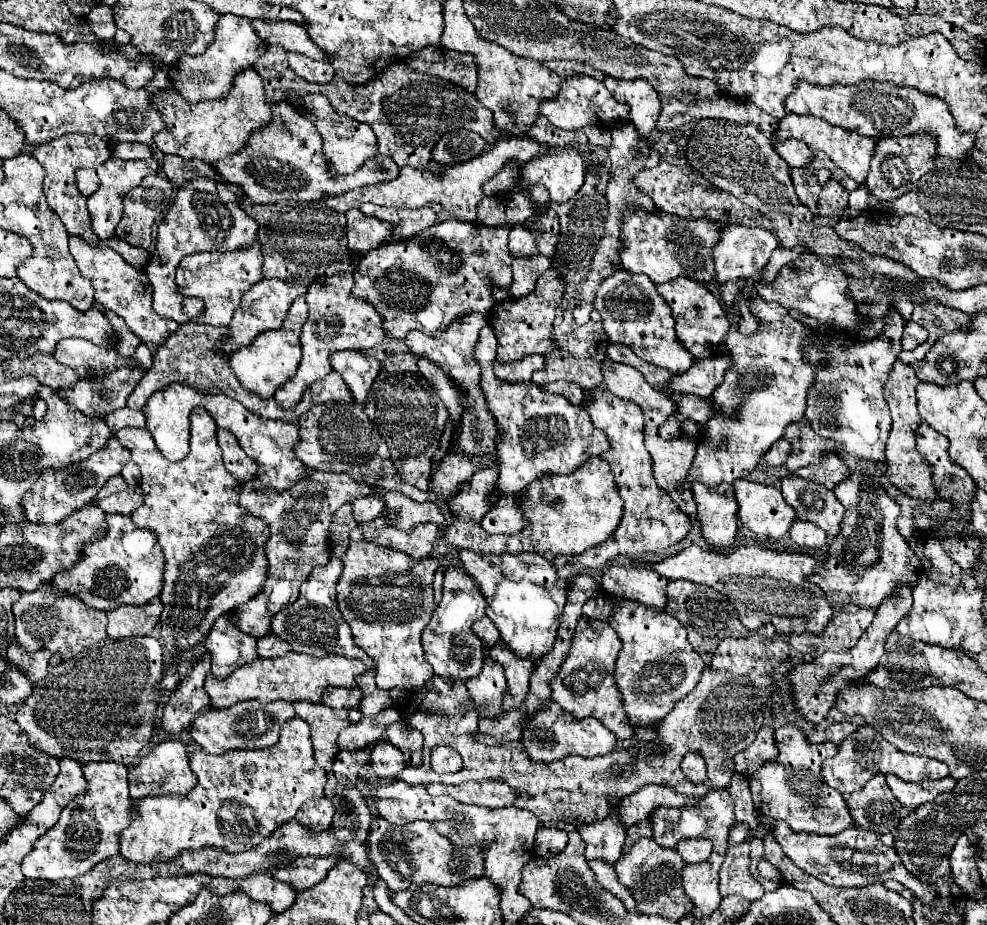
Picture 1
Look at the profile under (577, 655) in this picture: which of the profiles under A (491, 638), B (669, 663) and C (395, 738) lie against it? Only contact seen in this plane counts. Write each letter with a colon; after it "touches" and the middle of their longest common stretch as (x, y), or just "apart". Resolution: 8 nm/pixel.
A: apart
B: touches (613, 675)
C: apart

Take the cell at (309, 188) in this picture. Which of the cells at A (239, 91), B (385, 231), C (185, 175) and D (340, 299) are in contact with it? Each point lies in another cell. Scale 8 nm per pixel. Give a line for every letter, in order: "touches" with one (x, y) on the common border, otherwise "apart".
A: touches (248, 137)
B: apart
C: touches (215, 170)
D: apart

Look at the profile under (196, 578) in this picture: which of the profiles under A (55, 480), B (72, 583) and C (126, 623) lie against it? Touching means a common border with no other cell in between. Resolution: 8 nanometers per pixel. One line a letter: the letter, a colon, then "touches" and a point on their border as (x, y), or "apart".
A: touches (123, 446)
B: touches (158, 545)
C: touches (160, 610)

